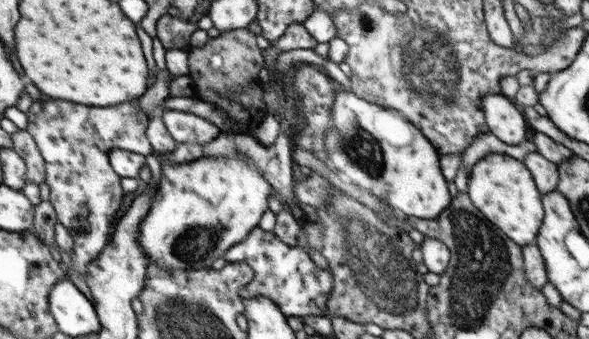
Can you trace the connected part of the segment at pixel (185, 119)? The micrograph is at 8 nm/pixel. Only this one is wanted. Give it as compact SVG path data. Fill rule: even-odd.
M160 111L168 133L176 145L181 143L208 144L221 135L223 131L211 121L196 115L195 112Z

